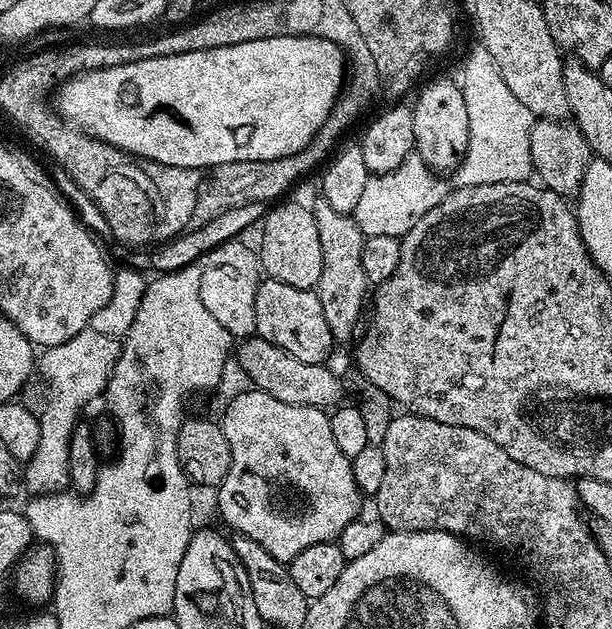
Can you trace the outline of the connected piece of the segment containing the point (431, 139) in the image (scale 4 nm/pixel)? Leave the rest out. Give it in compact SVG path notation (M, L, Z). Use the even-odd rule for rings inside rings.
M430 77L419 86L416 102L410 105L414 119L414 153L433 173L445 175L451 169L459 170L464 159L470 139L470 115L466 115L464 90L457 82L455 85L448 77Z

